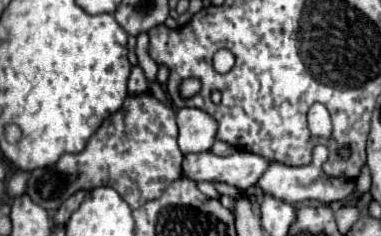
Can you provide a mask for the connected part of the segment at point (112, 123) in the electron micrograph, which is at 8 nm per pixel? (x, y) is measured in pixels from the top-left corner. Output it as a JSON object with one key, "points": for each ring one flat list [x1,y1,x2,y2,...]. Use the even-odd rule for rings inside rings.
{"points":[[145,91,127,95,123,107,103,121,81,153,65,153,55,165,31,171,25,193,43,209,55,211,73,193,105,185,115,189,131,209,137,209,143,203,161,197,167,185,181,177,181,163,183,153,177,145,175,111]]}

